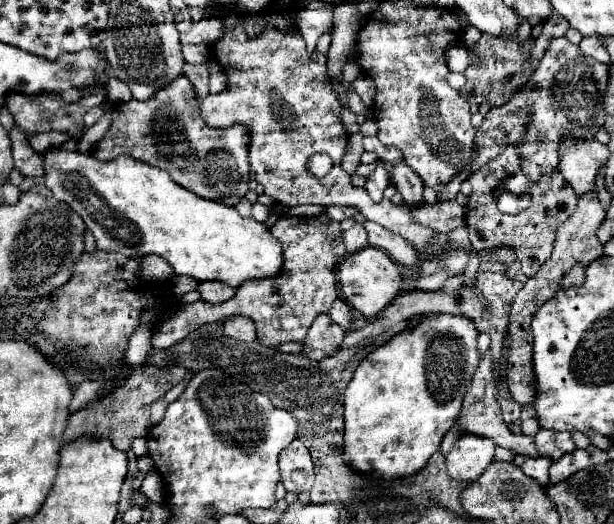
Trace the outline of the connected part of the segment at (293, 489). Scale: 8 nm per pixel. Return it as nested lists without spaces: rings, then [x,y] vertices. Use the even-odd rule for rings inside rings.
[[[295,439],[279,455],[281,483],[287,493],[305,493],[313,487],[313,461],[307,447]]]

